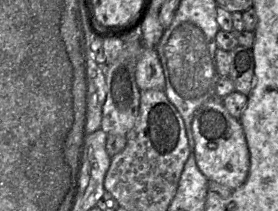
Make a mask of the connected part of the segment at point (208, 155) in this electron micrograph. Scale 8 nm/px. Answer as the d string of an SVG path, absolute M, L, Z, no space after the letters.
M223 98L205 101L195 112L192 132L195 159L199 170L208 181L217 182L231 190L241 187L250 170L250 152L240 120L234 118L223 105Z

